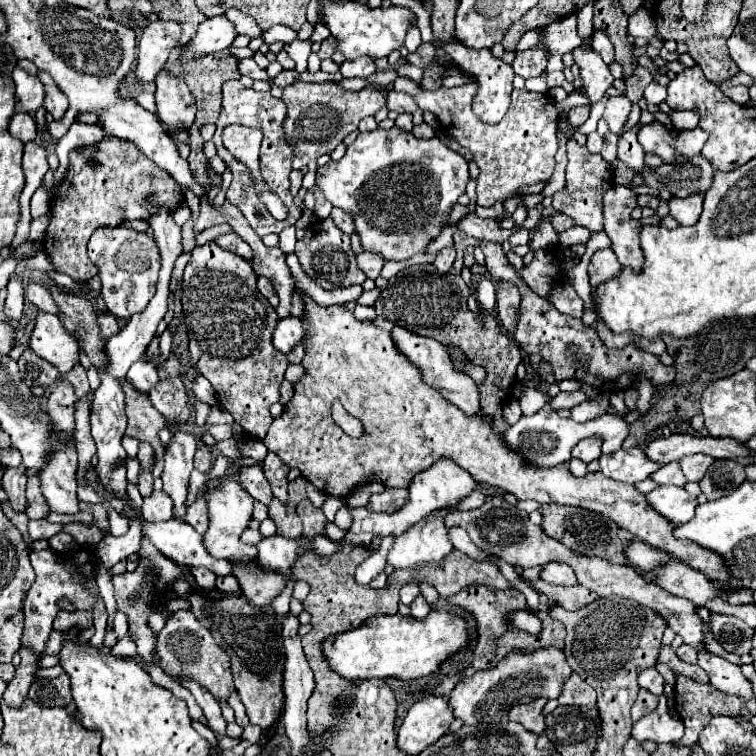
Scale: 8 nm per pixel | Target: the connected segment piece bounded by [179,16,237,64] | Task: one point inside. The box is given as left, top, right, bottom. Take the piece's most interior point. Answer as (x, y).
(215, 34)

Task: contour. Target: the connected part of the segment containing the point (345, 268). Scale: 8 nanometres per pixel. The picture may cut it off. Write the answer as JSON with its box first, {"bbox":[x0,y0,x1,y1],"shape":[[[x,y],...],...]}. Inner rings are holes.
{"bbox":[295,218,367,290],"shape":[[[329,218],[313,222],[307,228],[305,238],[297,240],[295,254],[297,254],[299,264],[305,270],[305,274],[325,290],[345,288],[345,286],[351,286],[351,284],[363,284],[365,278],[367,278],[367,276],[363,276],[363,272],[359,272],[359,268],[355,264],[355,254],[351,252],[349,236],[339,232],[339,228],[335,228],[335,224]]]}

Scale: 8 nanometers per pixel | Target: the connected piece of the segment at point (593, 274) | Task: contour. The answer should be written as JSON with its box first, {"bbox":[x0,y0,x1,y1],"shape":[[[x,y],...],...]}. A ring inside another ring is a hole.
{"bbox":[589,248,621,286],"shape":[[[611,248],[597,250],[591,256],[591,262],[589,262],[591,286],[601,284],[603,280],[609,280],[611,276],[617,276],[619,270],[621,270],[621,264],[619,264],[619,260],[617,260],[617,256],[615,256],[615,252]]]}

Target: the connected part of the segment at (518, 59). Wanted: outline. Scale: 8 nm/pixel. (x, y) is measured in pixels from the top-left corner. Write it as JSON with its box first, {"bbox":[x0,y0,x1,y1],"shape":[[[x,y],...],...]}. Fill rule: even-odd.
{"bbox":[513,48,549,78],"shape":[[[531,48],[531,50],[523,50],[523,52],[515,52],[513,70],[515,70],[515,74],[519,74],[523,78],[539,76],[547,66],[547,58],[549,58],[549,52],[545,48]]]}

